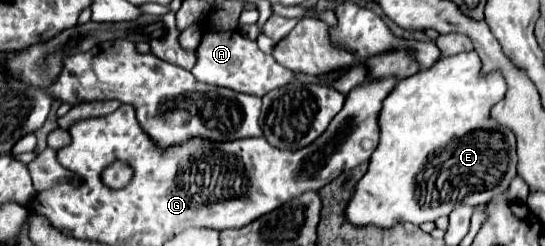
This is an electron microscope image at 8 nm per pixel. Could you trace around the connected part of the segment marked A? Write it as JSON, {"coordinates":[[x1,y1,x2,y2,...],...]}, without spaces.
{"coordinates":[[237,30,229,32,205,32,199,48,197,48,197,68,191,70,191,74,205,84,229,88,235,92,245,92,263,98,273,88,281,88,285,84,295,82,295,74,281,64,275,62,275,58,263,54,257,46,257,42,247,40]]}

